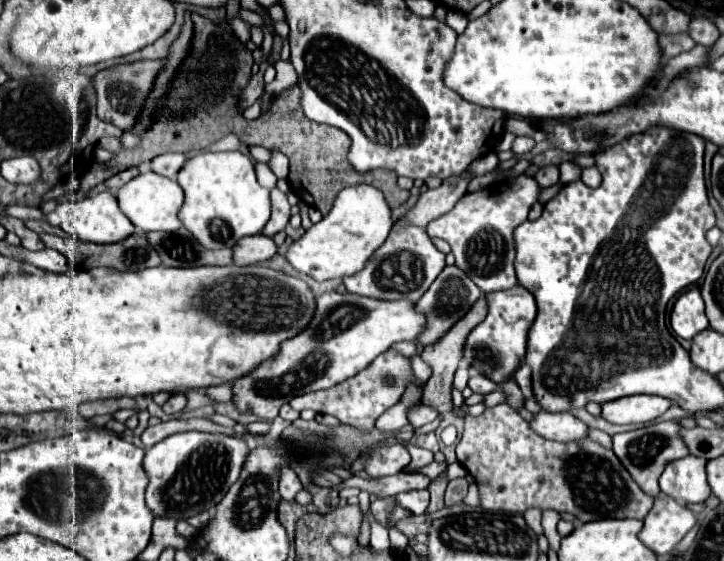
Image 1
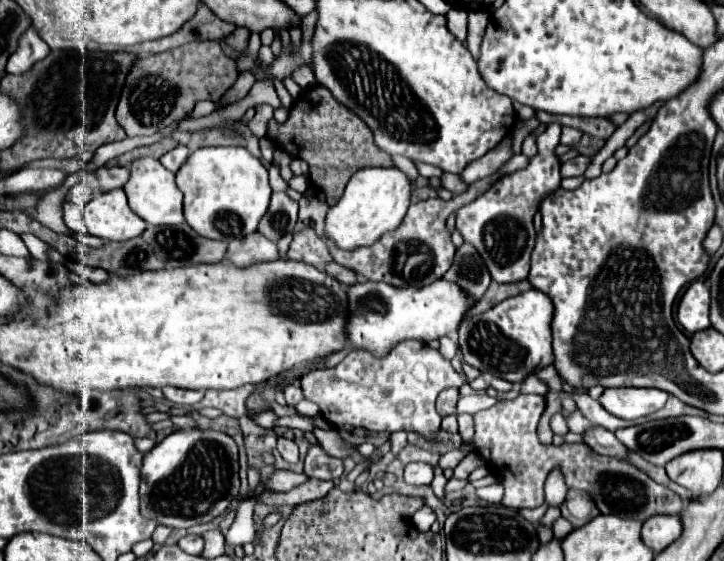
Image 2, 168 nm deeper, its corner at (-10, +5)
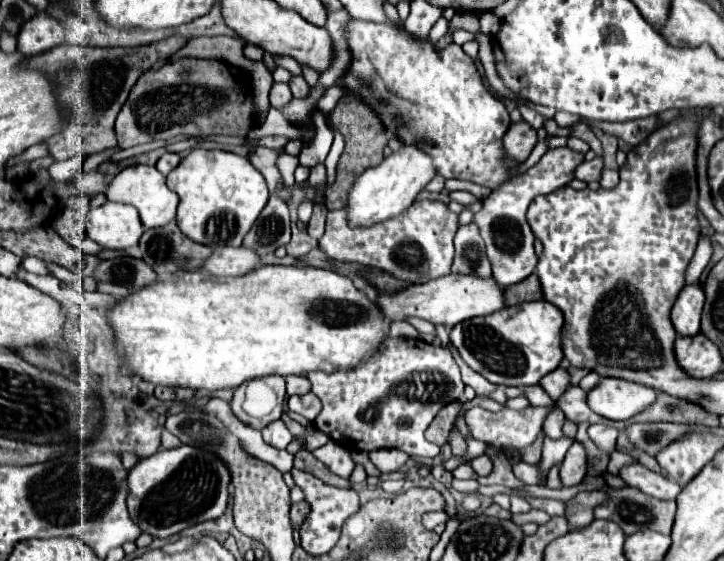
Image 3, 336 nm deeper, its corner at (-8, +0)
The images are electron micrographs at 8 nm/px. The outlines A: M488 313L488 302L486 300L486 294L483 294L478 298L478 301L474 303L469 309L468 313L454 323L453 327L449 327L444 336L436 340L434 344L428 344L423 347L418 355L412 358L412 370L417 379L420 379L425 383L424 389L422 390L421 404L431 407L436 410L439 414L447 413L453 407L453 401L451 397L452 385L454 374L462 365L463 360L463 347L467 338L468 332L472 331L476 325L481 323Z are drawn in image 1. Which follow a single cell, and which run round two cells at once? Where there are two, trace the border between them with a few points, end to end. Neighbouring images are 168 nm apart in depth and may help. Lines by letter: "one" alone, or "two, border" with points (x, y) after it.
A: two, border (419, 354), (432, 369), (425, 383)

